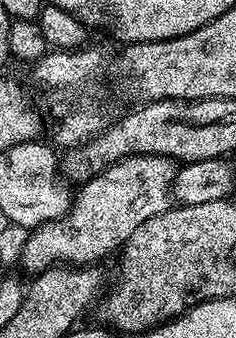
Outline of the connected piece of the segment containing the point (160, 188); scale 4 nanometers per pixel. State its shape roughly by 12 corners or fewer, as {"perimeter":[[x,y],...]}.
{"perimeter":[[125,157],[32,230],[36,275],[116,254],[171,205],[172,157]]}

